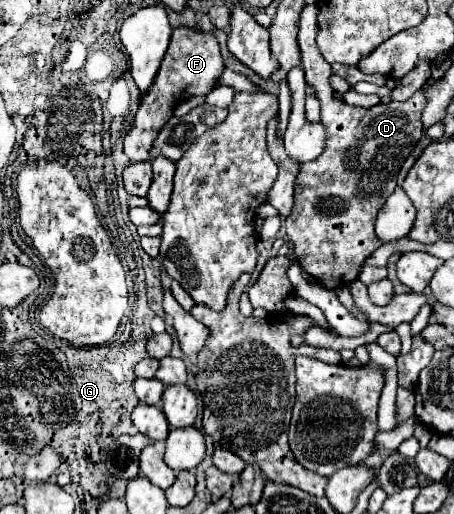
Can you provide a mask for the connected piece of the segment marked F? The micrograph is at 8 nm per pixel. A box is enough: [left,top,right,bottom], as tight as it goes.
[125,27,225,161]

